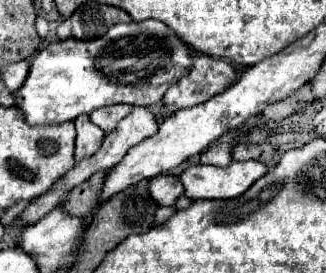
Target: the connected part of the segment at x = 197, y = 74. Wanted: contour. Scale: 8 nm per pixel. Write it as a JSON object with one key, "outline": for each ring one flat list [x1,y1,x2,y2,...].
{"outline":[[195,54,195,62,189,74,173,84,169,92,165,92,161,120,169,118,181,108,195,106,199,102,205,102,213,94,223,92,235,82,235,78,237,70,229,62,205,54]]}

